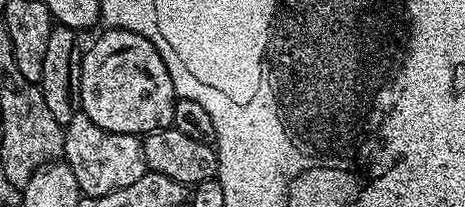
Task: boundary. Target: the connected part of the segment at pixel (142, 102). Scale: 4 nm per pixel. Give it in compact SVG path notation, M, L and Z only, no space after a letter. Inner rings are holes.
M108 29L105 35L84 51L82 61L82 81L80 82L80 109L83 115L90 117L98 129L106 129L110 133L126 133L143 137L149 131L158 131L161 127L172 126L174 105L177 101L176 90L170 81L170 73L154 45L146 41L138 33L130 33L119 29Z

